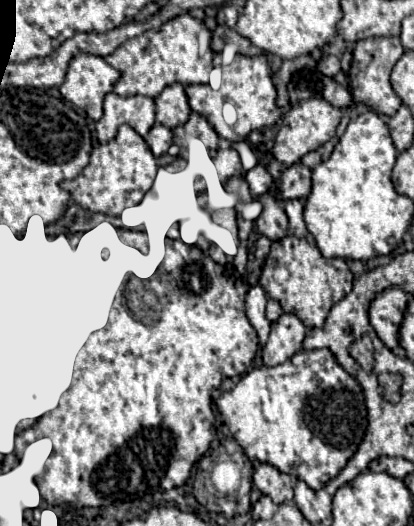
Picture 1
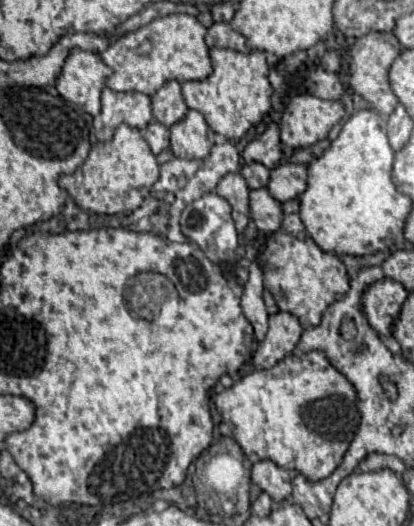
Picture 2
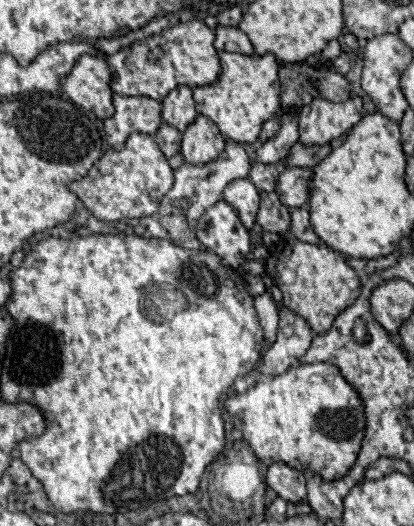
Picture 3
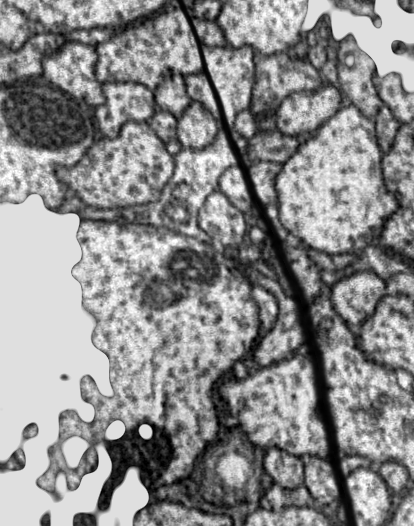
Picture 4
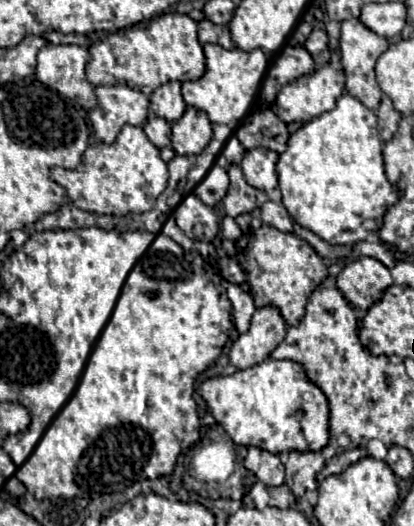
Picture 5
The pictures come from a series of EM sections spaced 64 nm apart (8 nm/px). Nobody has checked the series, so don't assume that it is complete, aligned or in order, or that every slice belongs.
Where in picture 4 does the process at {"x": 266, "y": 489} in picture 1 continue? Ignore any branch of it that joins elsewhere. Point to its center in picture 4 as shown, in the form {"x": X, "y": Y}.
{"x": 288, "y": 472}

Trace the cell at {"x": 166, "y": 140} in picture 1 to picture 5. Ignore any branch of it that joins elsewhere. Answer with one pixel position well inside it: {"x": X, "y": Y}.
{"x": 158, "y": 129}

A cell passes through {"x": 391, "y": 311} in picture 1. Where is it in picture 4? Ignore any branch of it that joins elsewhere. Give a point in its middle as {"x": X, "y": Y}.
{"x": 357, "y": 298}

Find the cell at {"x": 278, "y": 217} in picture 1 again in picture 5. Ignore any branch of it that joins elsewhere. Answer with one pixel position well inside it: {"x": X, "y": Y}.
{"x": 244, "y": 197}

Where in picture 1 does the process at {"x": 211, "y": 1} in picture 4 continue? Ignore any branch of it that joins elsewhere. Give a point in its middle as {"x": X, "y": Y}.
{"x": 229, "y": 15}

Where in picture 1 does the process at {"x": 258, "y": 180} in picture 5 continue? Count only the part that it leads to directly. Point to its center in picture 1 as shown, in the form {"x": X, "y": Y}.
{"x": 296, "y": 181}

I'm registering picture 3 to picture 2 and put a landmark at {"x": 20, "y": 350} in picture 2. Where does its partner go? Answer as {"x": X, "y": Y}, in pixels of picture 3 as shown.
{"x": 35, "y": 358}

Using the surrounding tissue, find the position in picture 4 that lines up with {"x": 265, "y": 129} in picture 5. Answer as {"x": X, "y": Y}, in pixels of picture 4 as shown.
{"x": 266, "y": 139}

